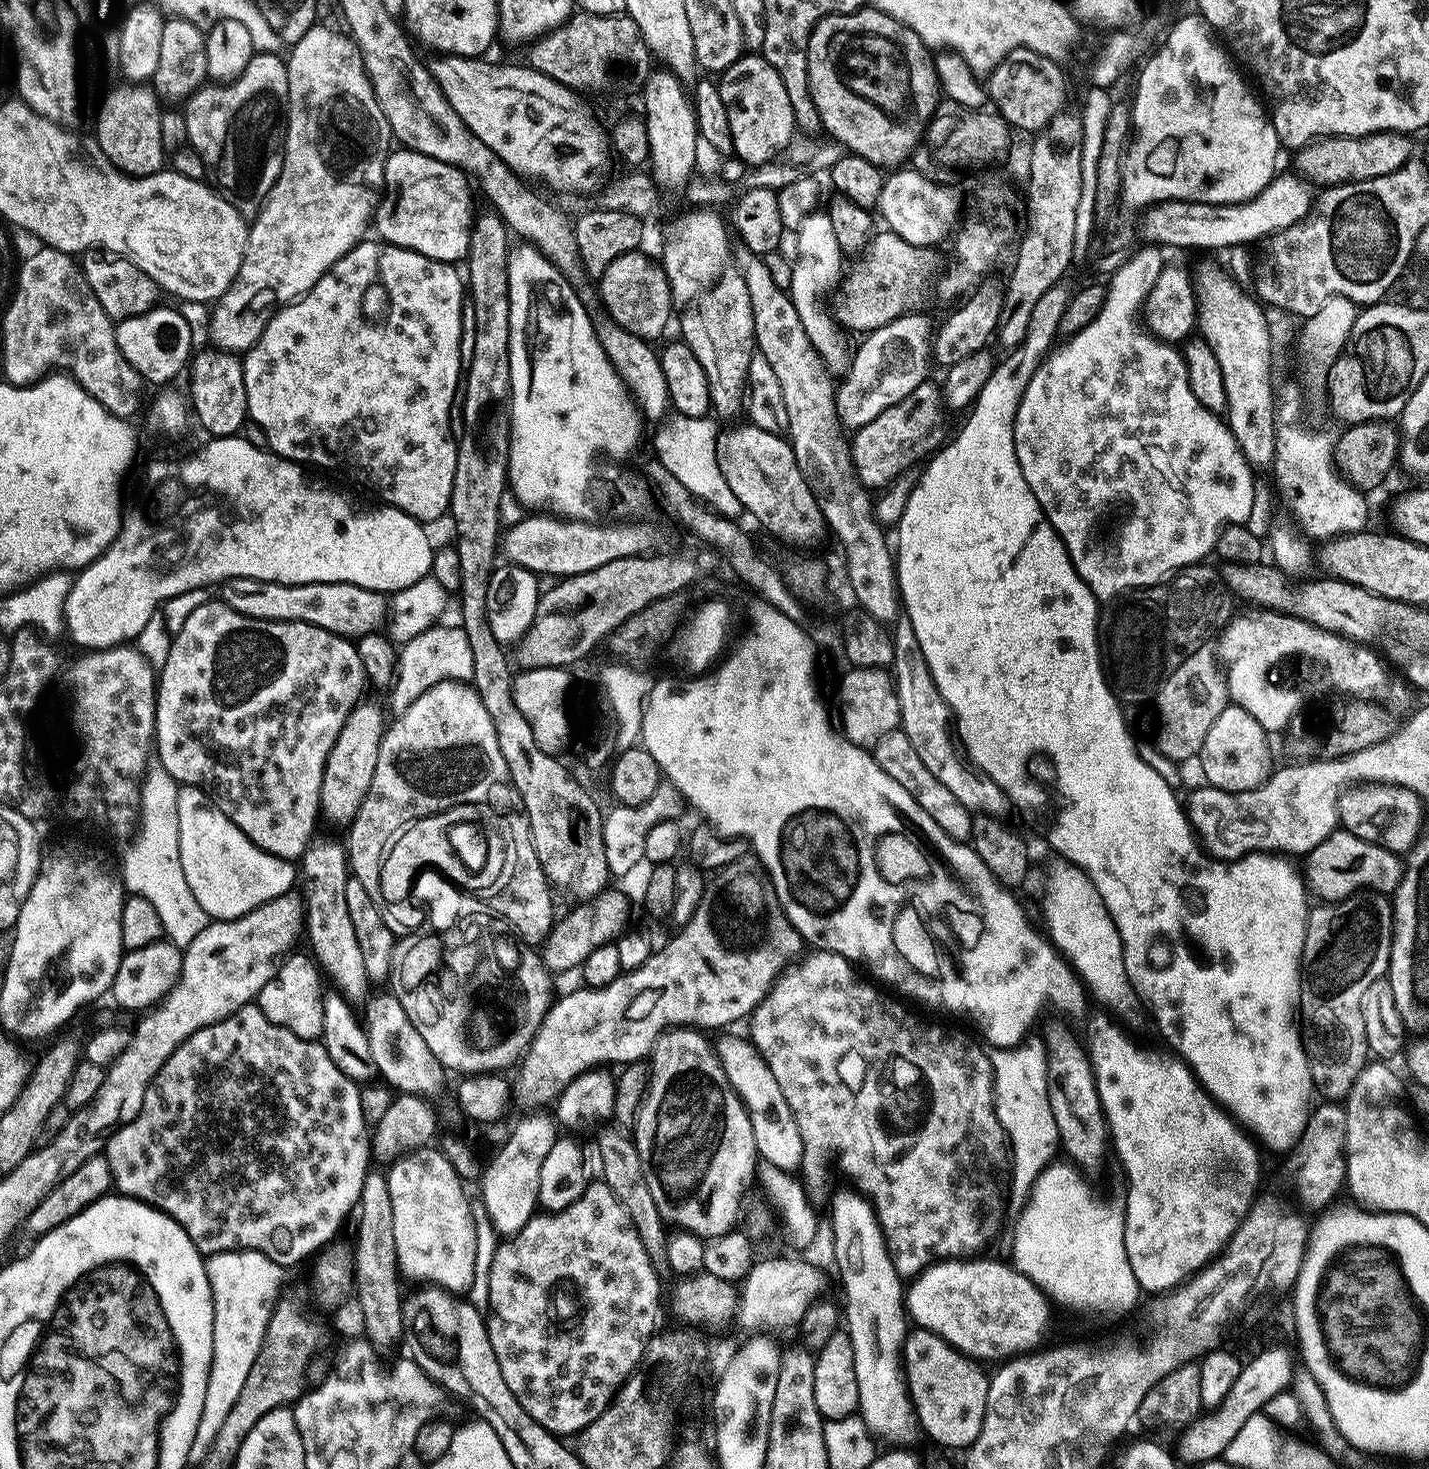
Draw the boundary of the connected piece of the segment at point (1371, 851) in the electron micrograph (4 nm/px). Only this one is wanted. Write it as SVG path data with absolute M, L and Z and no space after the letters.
M1337 830L1307 853L1302 880L1307 891L1324 902L1339 902L1367 890L1372 894L1392 894L1404 877L1404 864L1397 853L1383 848L1375 840L1363 840L1354 834Z

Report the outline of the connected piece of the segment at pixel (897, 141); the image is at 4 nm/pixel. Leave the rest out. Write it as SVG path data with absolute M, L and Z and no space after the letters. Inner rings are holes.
M865 6L858 12L846 12L842 16L827 16L825 20L820 20L816 24L816 29L813 32L816 34L816 40L808 40L807 59L810 70L810 94L814 98L814 106L818 106L823 131L829 132L827 135L833 141L843 145L851 155L866 158L881 170L892 170L903 165L907 161L904 159L916 147L916 151L921 147L924 133L928 130L928 123L932 121L932 116L936 113L936 106L942 100L940 76L936 72L936 60L933 53L924 45L922 38L918 38L918 34L914 34L914 30L910 30L910 26L890 18L890 14L879 12L875 6ZM832 28L840 28L840 32L836 32L836 40L832 40Z

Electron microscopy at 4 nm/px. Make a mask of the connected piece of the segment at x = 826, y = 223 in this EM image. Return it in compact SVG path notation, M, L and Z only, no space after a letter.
M817 210L809 214L800 223L800 227L795 229L794 236L796 236L796 261L792 264L791 300L799 318L802 320L802 327L806 330L806 336L813 344L814 351L823 361L824 367L829 373L844 374L849 368L850 346L848 348L847 342L844 341L845 329L838 323L834 312L828 309L828 295L832 291L836 292L841 287L842 271L840 272L840 267L843 266L845 257L838 246L838 238L834 238L834 226L830 223L827 211Z

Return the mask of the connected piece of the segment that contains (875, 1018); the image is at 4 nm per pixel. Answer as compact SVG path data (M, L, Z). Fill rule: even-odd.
M823 950L809 951L809 956L805 955L799 962L793 963L791 967L780 973L776 977L776 982L771 990L762 998L762 1002L757 1005L752 1012L750 1023L752 1023L752 1033L750 1039L755 1044L756 1049L762 1054L762 1058L770 1066L774 1078L778 1078L778 1086L782 1086L782 1094L786 1094L786 1102L794 1114L794 1122L798 1124L798 1130L801 1134L801 1140L804 1143L804 1156L802 1159L803 1167L809 1168L808 1180L814 1187L820 1188L824 1184L824 1176L820 1171L828 1164L832 1152L840 1155L840 1164L844 1167L844 1172L853 1180L855 1187L870 1201L873 1211L876 1213L876 1221L880 1224L881 1231L884 1232L884 1238L888 1244L888 1253L892 1256L892 1265L896 1268L896 1273L901 1278L915 1278L920 1275L931 1264L944 1260L959 1260L961 1258L972 1258L980 1252L996 1235L1000 1232L1000 1223L1006 1217L1006 1188L1000 1185L1000 1179L1005 1179L1006 1169L1010 1164L1010 1149L1008 1146L1008 1137L1004 1135L1002 1126L996 1117L996 1099L992 1093L992 1064L988 1060L987 1051L979 1048L968 1036L963 1036L960 1032L947 1032L944 1028L939 1028L936 1024L927 1024L924 1020L919 1020L912 1012L907 1012L899 999L891 1000L888 996L883 996L879 992L881 989L875 983L863 984L860 976L855 972L853 961L845 956L839 956L833 952ZM810 1042L836 1042L840 1048L848 1048L848 1066L844 1068L848 1084L856 1088L854 1080L858 1084L862 1082L862 1094L858 1092L858 1100L848 1100L848 1088L844 1088L842 1098L828 1098L820 1100L820 1070L824 1068L812 1068L812 1064L824 1064L824 1048L822 1044L810 1044ZM874 1064L878 1070L880 1068L892 1068L886 1070L886 1088L866 1088L864 1078L866 1070L872 1068Z

